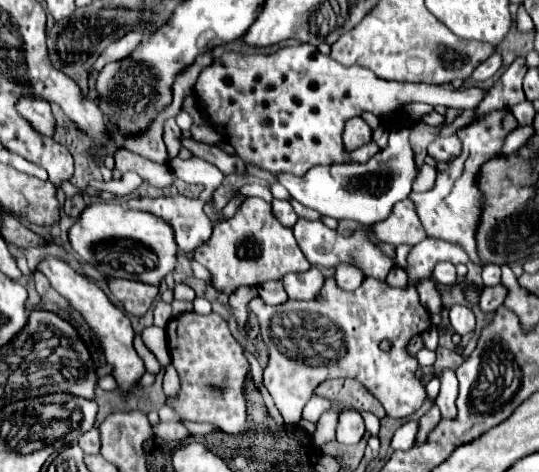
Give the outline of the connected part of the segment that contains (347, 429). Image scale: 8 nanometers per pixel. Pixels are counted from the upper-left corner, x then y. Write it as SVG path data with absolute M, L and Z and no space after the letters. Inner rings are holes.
M356 411L340 413L340 423L336 431L336 437L340 443L356 445L364 437L364 433L366 433L366 427L364 427L364 419L360 413Z

